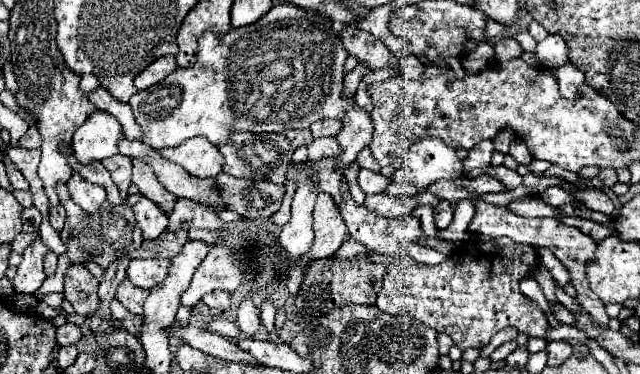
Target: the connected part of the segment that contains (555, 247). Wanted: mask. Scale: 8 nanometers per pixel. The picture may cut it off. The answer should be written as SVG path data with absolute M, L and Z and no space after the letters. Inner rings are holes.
M472 198L474 200L474 206L476 206L476 216L474 220L470 222L468 230L470 232L476 232L483 240L489 240L489 238L500 238L500 236L508 236L520 244L530 244L534 248L546 248L550 250L564 266L572 266L572 274L576 274L576 282L574 287L578 290L578 302L582 304L582 308L592 314L592 320L600 324L600 328L608 328L608 314L604 310L604 304L600 301L596 294L592 293L589 285L584 282L584 274L586 274L586 264L590 260L594 260L594 252L598 248L598 242L594 242L590 236L582 234L578 228L572 228L572 226L566 226L562 222L556 222L556 218L522 218L522 216L516 216L512 214L510 210L506 208L496 208L492 204L486 204L484 200L480 198Z

